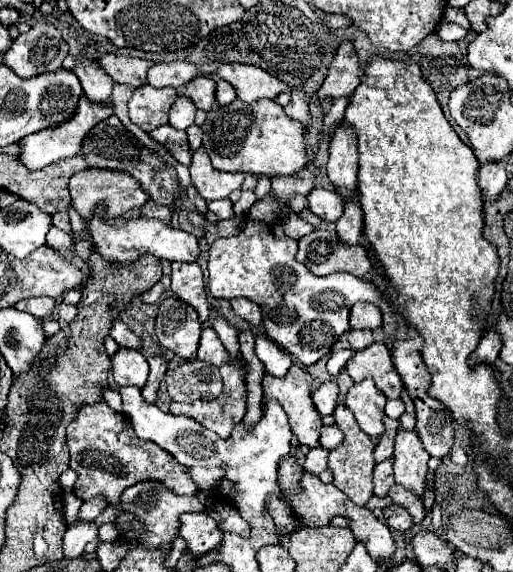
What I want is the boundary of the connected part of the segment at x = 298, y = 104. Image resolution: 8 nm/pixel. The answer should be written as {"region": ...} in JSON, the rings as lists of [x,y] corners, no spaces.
{"region":[[[292,89],[292,99],[290,103],[284,107],[286,115],[292,117],[294,121],[300,121],[304,131],[308,131],[310,123],[312,123],[312,117],[310,117],[310,111],[308,111],[308,103],[306,103],[306,95],[304,91],[300,89]]]}

